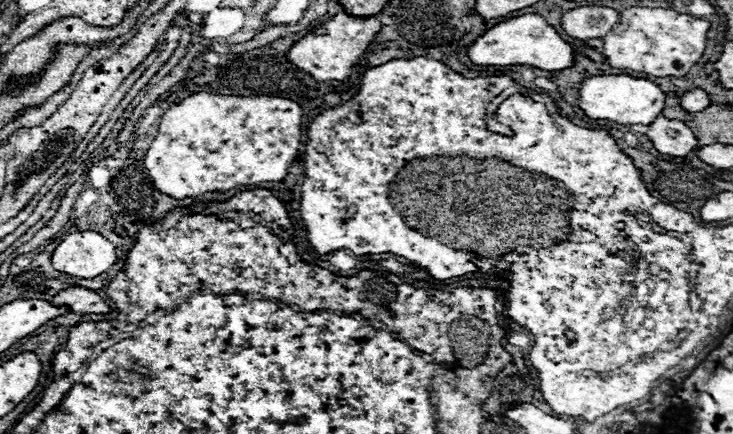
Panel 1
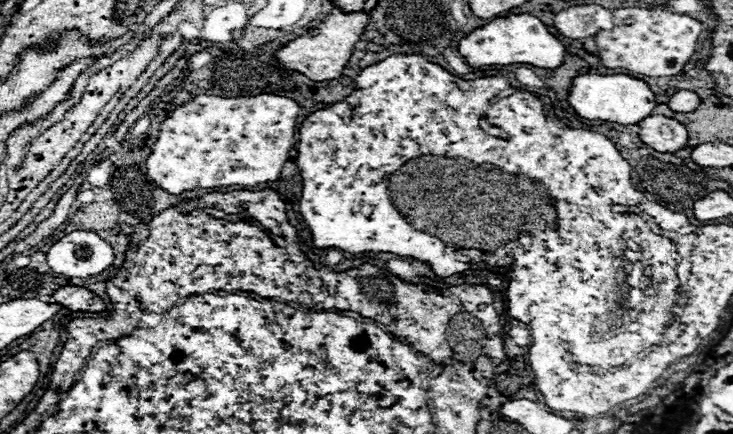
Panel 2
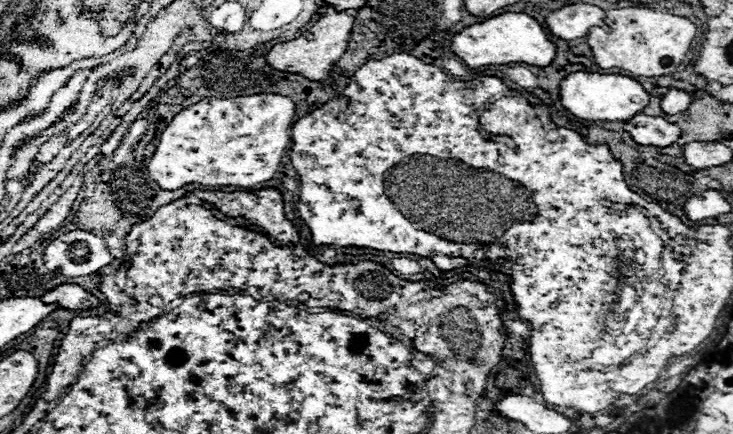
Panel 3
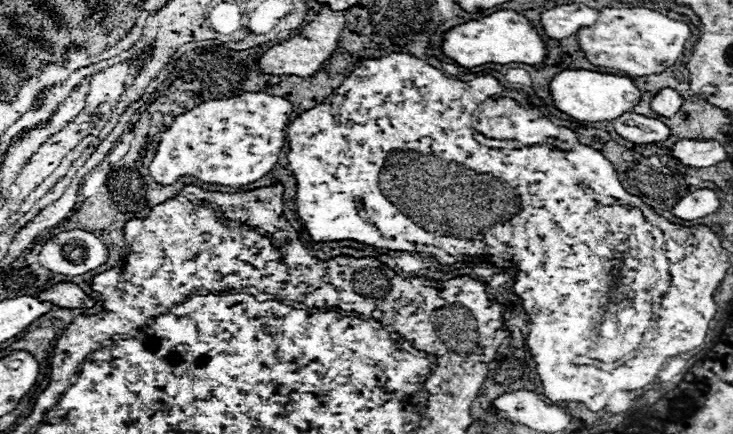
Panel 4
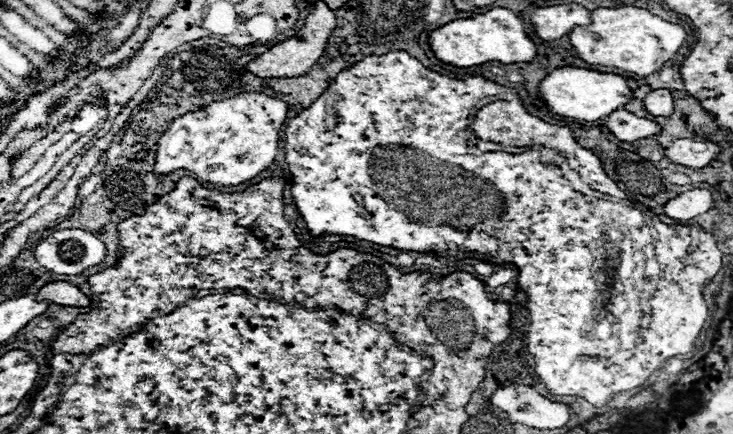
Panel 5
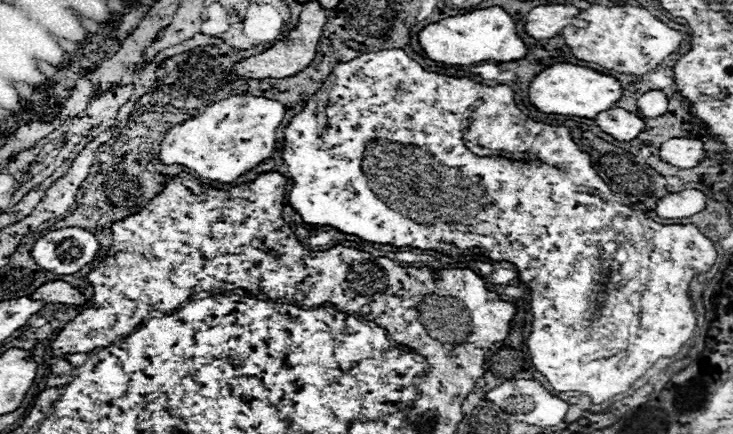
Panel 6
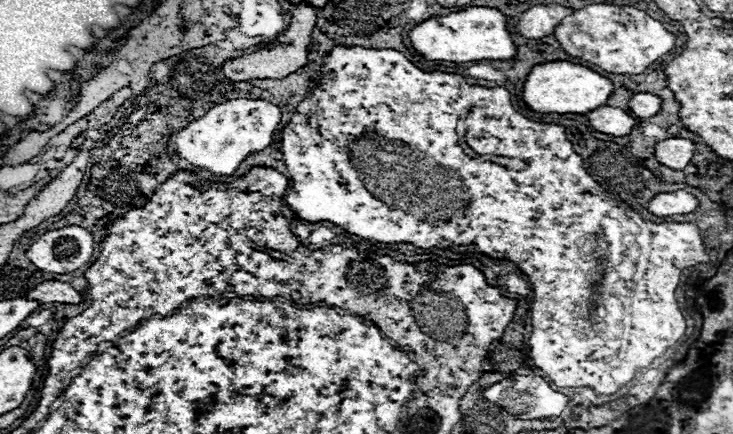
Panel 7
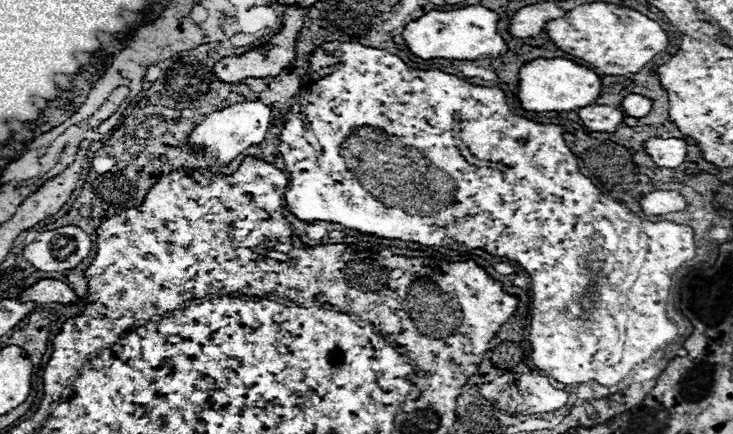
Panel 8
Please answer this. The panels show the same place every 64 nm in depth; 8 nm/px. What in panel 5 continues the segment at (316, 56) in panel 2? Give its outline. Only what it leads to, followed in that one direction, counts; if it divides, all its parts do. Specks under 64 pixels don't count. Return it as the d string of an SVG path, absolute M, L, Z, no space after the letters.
M314 2L312 8L308 10L304 26L292 38L272 46L268 52L250 60L246 64L248 72L252 72L254 76L260 76L260 78L292 78L292 76L306 74L316 64L316 60L322 56L324 44L330 38L334 26L336 26L336 16L332 14L332 10L324 2Z

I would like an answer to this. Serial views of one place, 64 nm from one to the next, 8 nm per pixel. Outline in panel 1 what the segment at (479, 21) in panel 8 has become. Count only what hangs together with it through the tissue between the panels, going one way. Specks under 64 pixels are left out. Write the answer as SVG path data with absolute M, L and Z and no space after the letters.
M524 14L518 18L504 20L490 30L486 30L482 36L478 36L468 48L468 58L476 66L508 66L508 64L524 64L524 66L536 66L542 70L564 70L572 66L574 60L574 48L566 44L558 32L538 14Z

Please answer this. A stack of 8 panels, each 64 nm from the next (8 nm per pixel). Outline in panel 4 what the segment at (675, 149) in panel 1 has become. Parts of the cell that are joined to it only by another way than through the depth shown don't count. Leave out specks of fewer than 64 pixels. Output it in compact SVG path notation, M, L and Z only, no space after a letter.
M624 112L624 116L618 116L616 120L612 120L612 124L616 134L632 144L664 142L670 136L670 130L664 122L636 112Z

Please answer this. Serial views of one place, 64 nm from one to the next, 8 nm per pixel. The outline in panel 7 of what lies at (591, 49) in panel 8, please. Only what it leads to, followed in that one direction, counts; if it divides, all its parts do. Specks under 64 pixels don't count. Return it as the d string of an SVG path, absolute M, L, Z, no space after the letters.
M590 4L572 12L554 28L554 38L562 44L564 52L576 58L584 58L612 74L642 74L654 60L670 52L676 40L674 34L670 34L658 20L650 18L646 12L636 10L632 6L614 6L614 4Z

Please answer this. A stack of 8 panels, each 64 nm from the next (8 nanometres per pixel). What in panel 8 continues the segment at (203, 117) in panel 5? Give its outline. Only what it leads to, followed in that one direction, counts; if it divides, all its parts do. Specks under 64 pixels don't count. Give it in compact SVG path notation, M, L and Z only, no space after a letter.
M240 102L240 104L234 104L230 108L212 112L202 124L198 124L192 130L192 134L188 138L192 144L196 144L208 152L214 152L216 160L224 166L234 156L238 156L246 148L250 148L252 144L262 142L264 134L268 132L270 126L272 126L272 110L268 106L264 106L262 102Z

